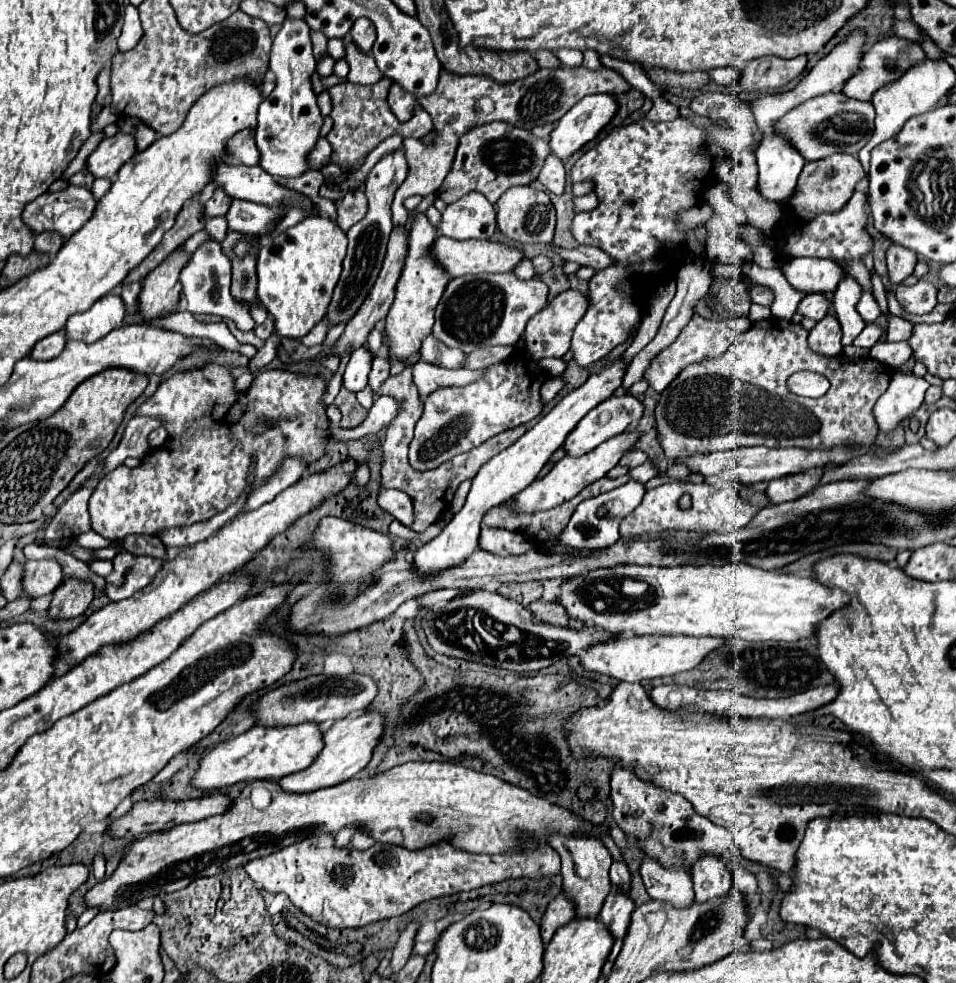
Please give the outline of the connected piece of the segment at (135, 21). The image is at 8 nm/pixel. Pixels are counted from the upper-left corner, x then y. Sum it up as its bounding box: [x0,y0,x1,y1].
[119,6,143,52]

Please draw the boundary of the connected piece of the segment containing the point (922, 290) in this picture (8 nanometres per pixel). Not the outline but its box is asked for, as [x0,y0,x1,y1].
[895,280,937,314]

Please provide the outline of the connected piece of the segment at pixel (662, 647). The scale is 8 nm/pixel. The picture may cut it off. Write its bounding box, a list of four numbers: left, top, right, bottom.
[581,636,725,682]

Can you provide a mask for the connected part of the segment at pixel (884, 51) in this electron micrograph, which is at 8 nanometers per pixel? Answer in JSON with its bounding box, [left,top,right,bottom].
[843,38,925,102]

